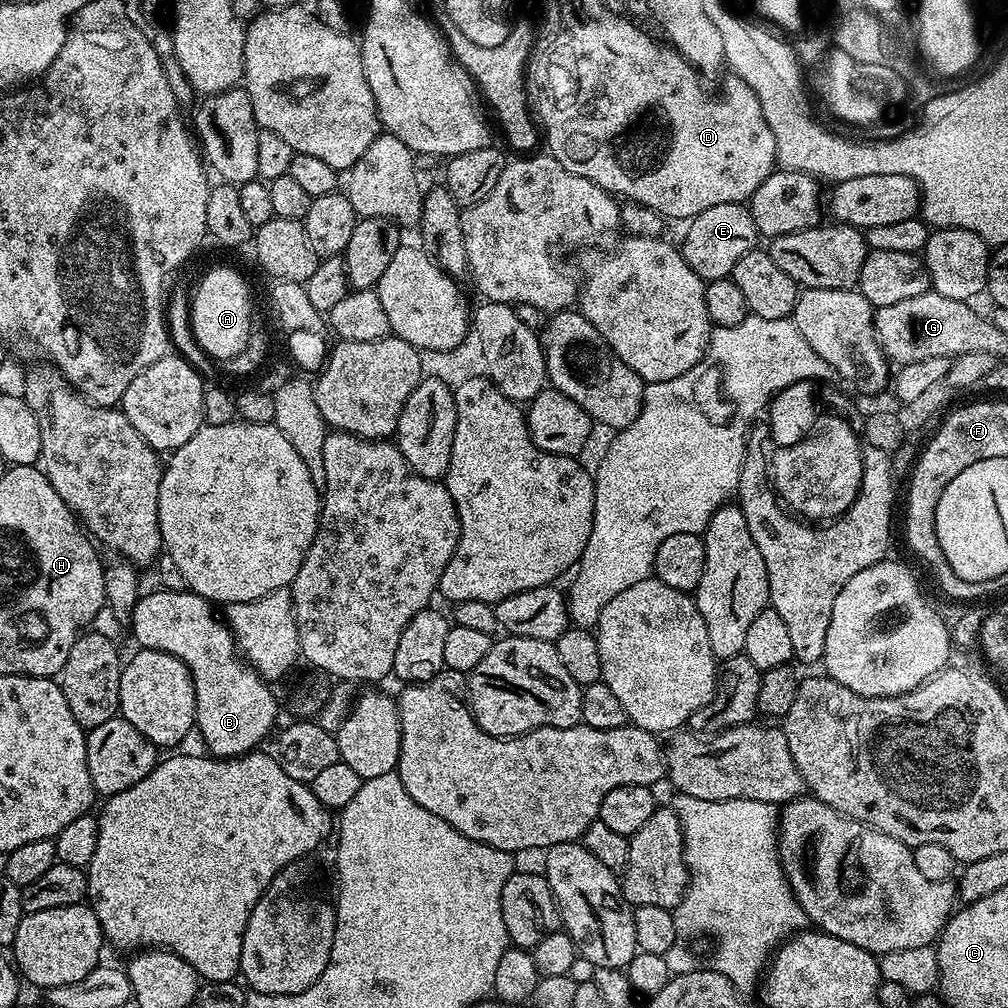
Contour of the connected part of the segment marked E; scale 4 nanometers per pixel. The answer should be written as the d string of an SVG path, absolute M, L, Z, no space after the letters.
M723 204L710 206L687 221L688 229L684 232L684 245L679 245L679 252L685 262L704 281L727 280L731 277L738 258L757 247L758 233L754 226L751 211L744 204Z

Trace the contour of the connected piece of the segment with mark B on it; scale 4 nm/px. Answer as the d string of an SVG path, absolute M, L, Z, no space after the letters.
M170 590L160 592L145 591L134 606L130 631L140 648L162 650L174 654L190 670L196 695L195 731L200 731L209 753L217 758L245 756L247 752L259 749L268 735L273 735L272 727L276 724L276 696L271 692L269 681L252 669L252 665L240 655L236 638L231 628L218 615L211 600L202 598L197 592Z

